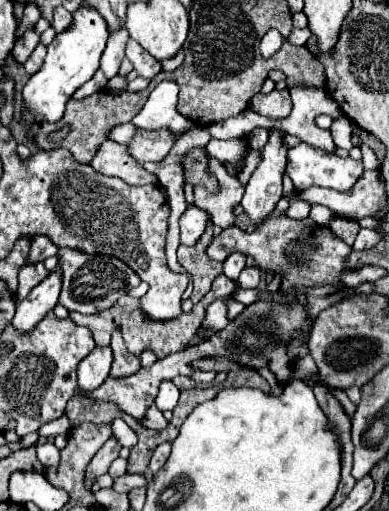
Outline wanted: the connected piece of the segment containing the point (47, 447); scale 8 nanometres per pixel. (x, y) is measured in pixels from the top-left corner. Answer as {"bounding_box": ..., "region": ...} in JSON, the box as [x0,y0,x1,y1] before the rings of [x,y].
{"bounding_box":[36,442,60,468],"region":[[[52,442],[36,444],[36,454],[46,468],[57,465],[60,461],[60,450]]]}

